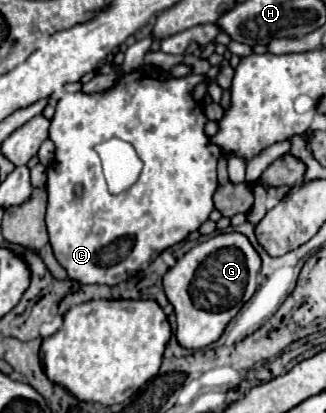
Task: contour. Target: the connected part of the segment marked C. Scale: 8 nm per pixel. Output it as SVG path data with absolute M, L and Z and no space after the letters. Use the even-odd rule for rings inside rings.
M137 69L137 71L131 71L127 75L123 75L109 91L103 91L103 93L93 93L93 95L87 95L87 93L71 93L71 95L65 95L59 99L57 107L55 107L55 117L51 119L51 127L49 127L49 137L51 141L55 143L55 163L51 163L47 167L47 195L49 195L49 203L47 203L47 215L45 215L45 223L47 223L47 233L49 233L49 243L53 247L53 253L55 253L55 259L59 261L59 265L67 271L67 277L81 283L81 285L93 285L93 283L99 283L99 285L117 285L125 279L129 279L131 275L135 275L143 265L151 263L161 251L185 241L189 237L189 233L197 231L201 227L201 223L205 223L209 219L209 213L213 211L213 193L217 189L217 161L221 157L221 149L217 145L211 145L209 143L209 137L205 135L205 115L199 107L199 103L191 97L191 91L197 83L203 81L203 75L187 75L187 77L173 77L169 73L161 73L161 71L155 71L155 69ZM111 137L119 137L123 141L129 141L139 157L143 159L145 167L143 167L143 173L139 177L139 181L125 193L121 195L111 195L109 189L107 189L107 183L105 183L105 177L103 177L103 171L101 171L101 159L99 155L95 155L95 145L105 141L105 139L111 139Z

